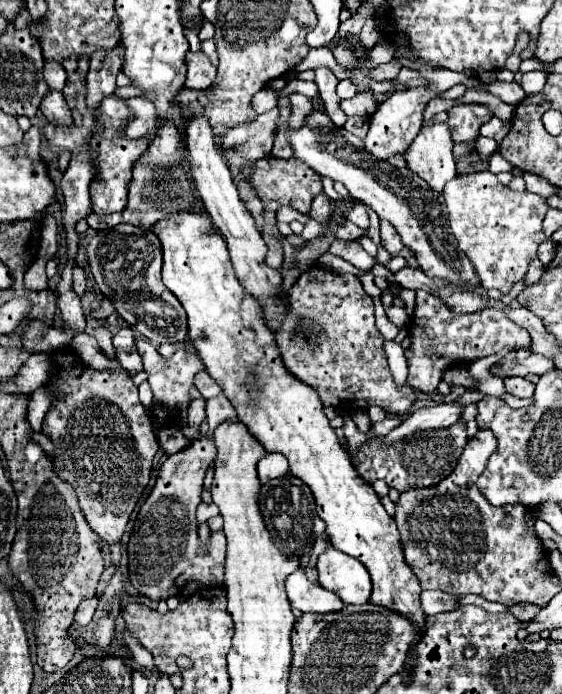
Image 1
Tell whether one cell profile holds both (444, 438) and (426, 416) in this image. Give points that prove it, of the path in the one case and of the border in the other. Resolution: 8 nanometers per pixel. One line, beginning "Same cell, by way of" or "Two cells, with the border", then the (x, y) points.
Two cells, with the border (384, 436), (384, 442), (386, 446), (389, 446), (413, 433), (451, 427), (451, 425), (455, 425), (457, 421), (461, 420)

